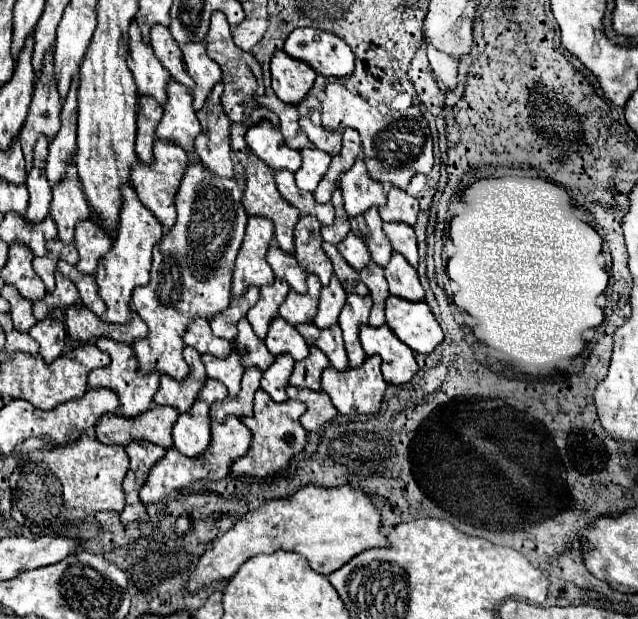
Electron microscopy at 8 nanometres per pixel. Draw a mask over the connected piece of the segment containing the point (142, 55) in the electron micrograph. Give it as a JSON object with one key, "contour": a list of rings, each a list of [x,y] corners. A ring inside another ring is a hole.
{"contour":[[[134,21],[130,25],[130,51],[126,61],[138,85],[138,97],[152,97],[158,105],[164,105],[168,101],[166,85],[170,81],[170,73],[160,65],[152,47],[142,41]]]}

